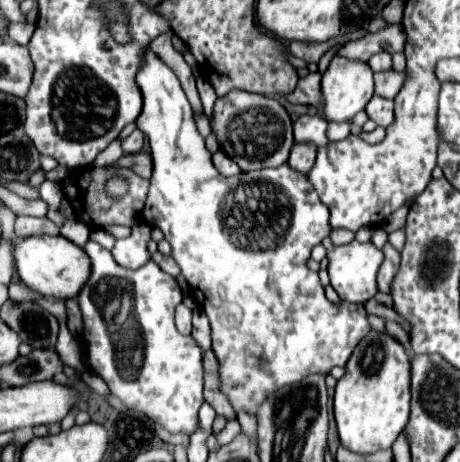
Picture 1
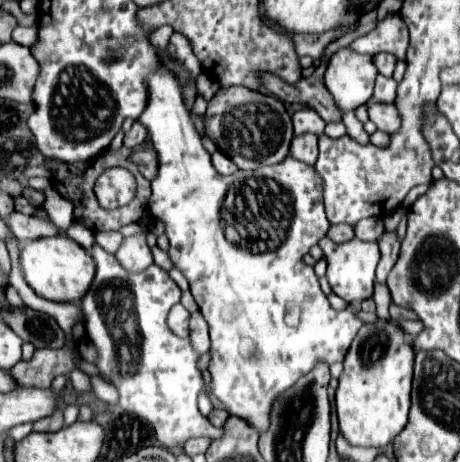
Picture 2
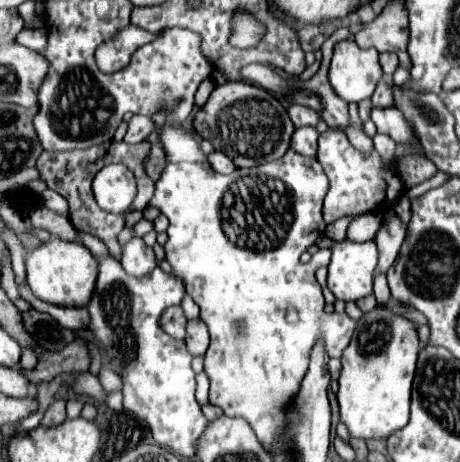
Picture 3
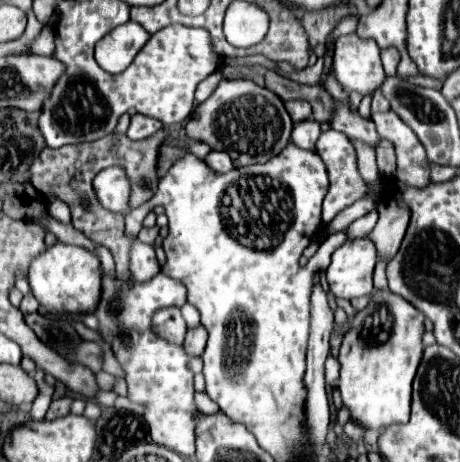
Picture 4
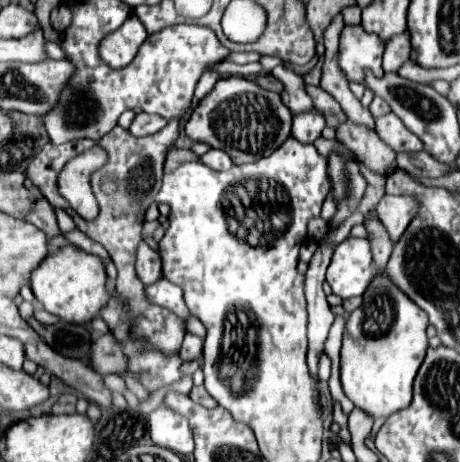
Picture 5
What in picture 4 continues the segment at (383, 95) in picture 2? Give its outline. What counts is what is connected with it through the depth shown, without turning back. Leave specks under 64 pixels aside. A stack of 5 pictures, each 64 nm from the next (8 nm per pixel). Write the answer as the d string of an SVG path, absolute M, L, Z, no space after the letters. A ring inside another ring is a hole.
M380 88L372 94L372 112L386 112L386 110L390 110L390 104L388 104L388 100L384 98L384 94L380 92Z

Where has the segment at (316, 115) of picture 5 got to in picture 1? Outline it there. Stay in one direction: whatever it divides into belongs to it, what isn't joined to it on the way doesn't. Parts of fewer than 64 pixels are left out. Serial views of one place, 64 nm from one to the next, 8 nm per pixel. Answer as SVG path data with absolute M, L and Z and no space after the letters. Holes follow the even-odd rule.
M296 144L290 152L288 164L300 174L308 174L314 166L314 160L316 160L316 148L312 144Z

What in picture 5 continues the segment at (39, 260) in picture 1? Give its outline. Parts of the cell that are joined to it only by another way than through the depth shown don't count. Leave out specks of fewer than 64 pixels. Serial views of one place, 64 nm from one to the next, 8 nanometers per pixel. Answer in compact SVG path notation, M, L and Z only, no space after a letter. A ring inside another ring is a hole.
M66 246L56 252L50 252L32 272L30 286L36 300L44 306L44 310L60 316L66 322L78 324L90 322L110 296L106 288L104 262L98 256L88 254L76 246Z

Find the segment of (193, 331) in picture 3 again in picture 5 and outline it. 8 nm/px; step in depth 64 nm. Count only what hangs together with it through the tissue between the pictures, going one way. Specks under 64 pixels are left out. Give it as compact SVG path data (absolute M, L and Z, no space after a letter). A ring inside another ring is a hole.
M186 334L184 338L184 344L180 348L180 356L182 360L194 360L194 358L202 358L202 346L204 346L204 340L198 338L196 334Z

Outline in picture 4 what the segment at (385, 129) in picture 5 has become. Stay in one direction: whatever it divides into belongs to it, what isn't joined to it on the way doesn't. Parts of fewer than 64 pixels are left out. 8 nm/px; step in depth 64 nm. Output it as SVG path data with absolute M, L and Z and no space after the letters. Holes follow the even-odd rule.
M392 110L372 114L372 122L376 124L380 138L386 138L396 146L396 156L398 156L396 178L410 186L418 186L418 188L428 186L430 162L416 134Z

